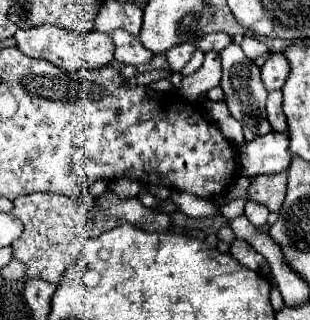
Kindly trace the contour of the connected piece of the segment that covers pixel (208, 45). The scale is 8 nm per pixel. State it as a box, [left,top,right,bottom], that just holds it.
[196,32,232,52]

